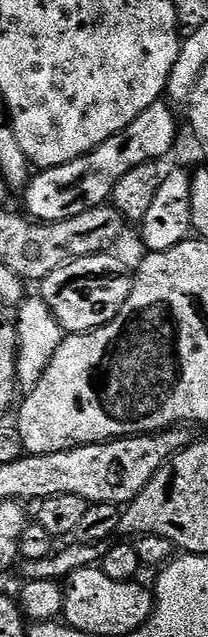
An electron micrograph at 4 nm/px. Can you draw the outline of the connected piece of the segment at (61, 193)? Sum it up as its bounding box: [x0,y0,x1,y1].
[21,98,179,224]

